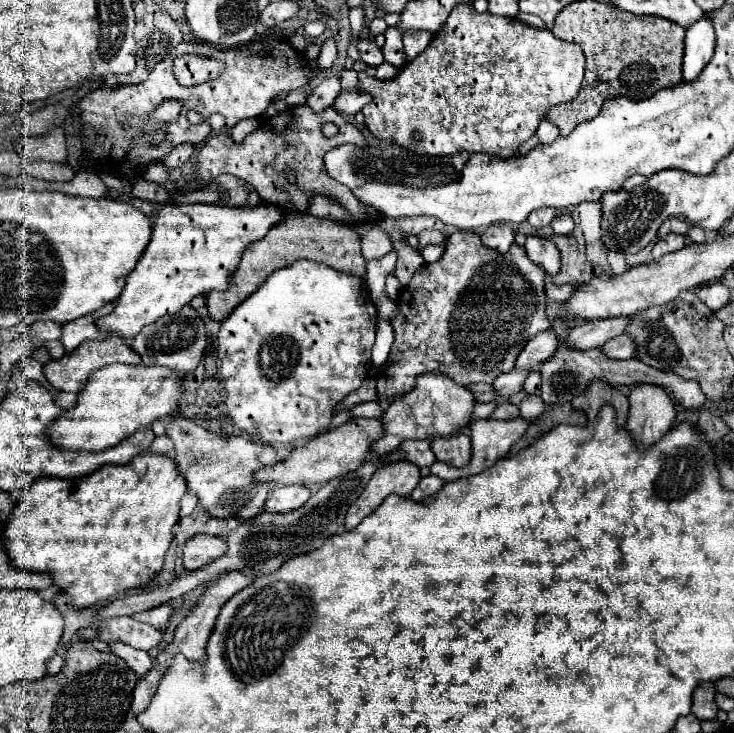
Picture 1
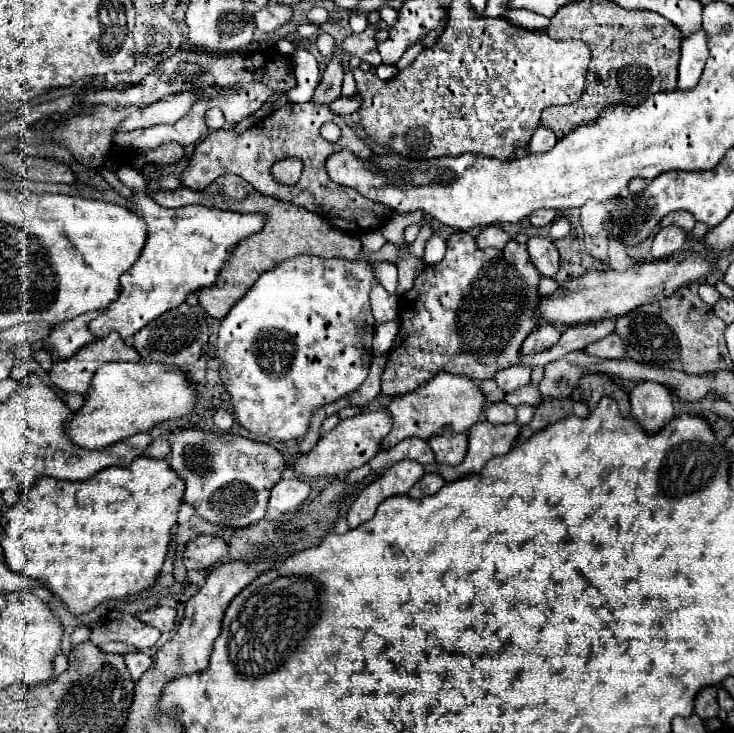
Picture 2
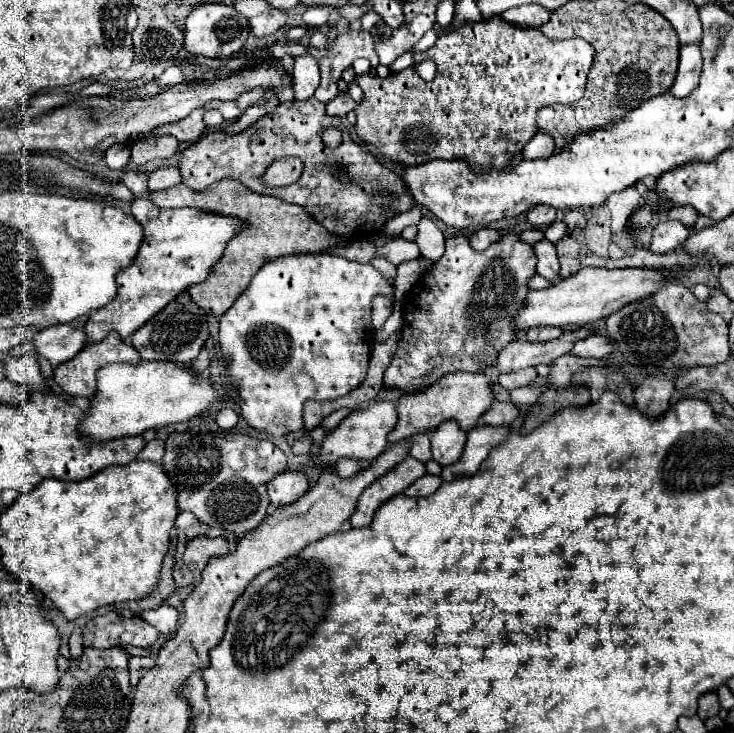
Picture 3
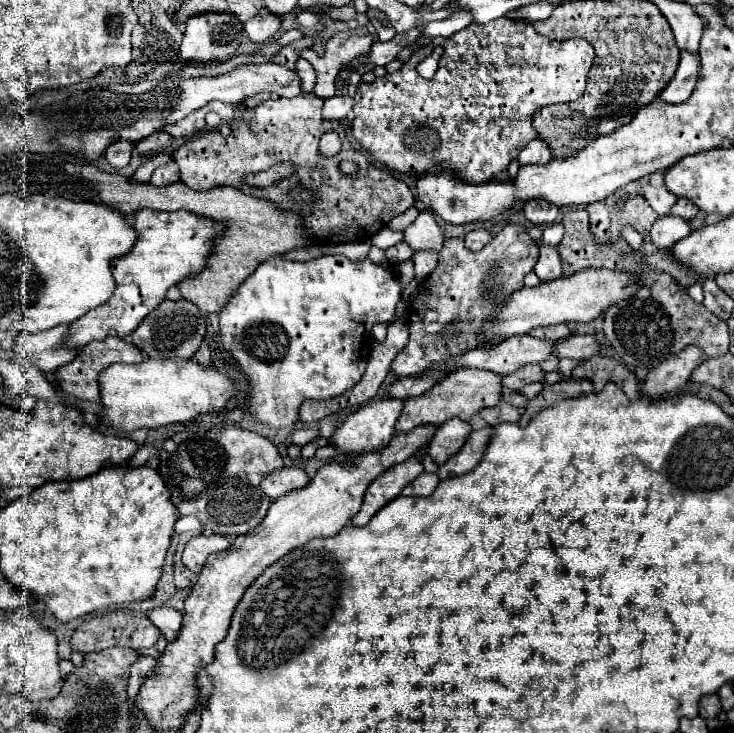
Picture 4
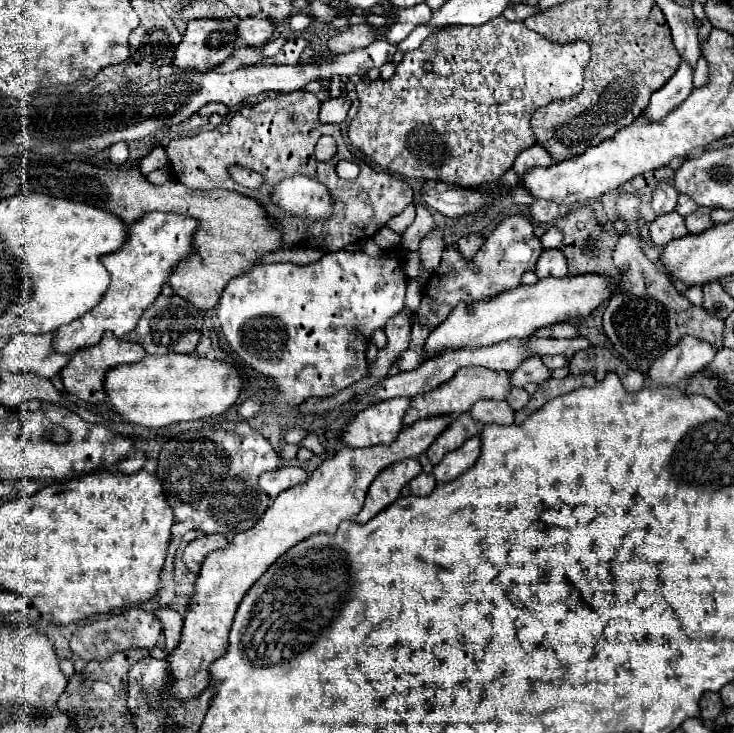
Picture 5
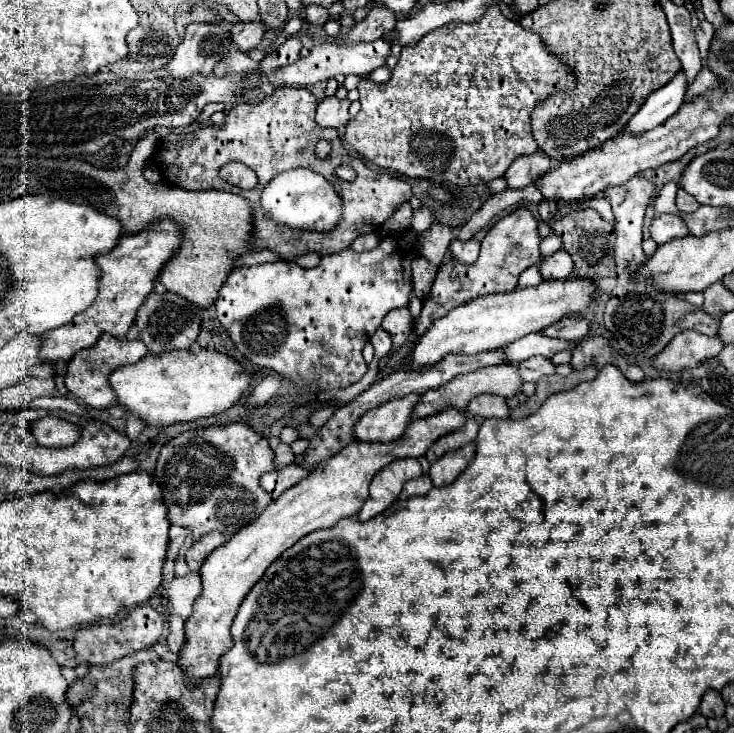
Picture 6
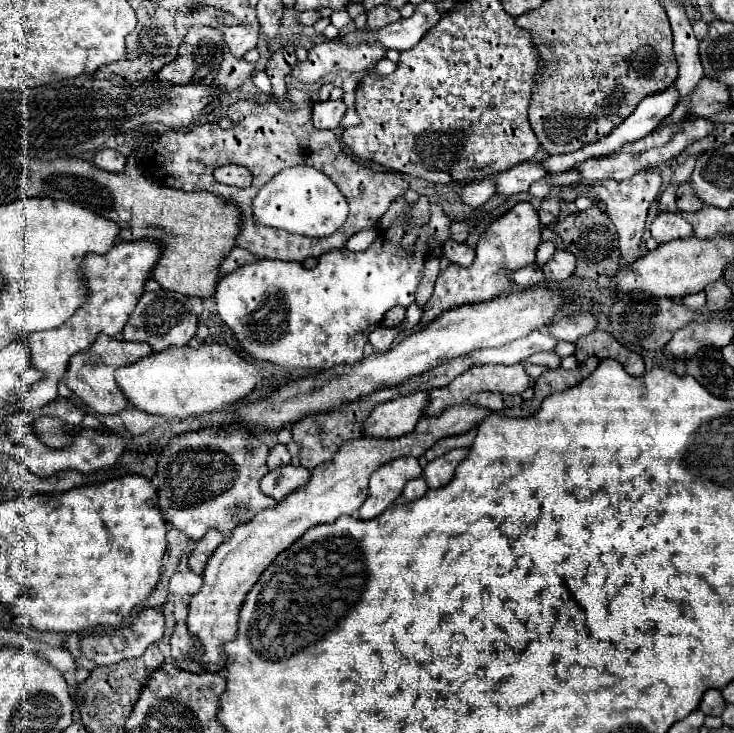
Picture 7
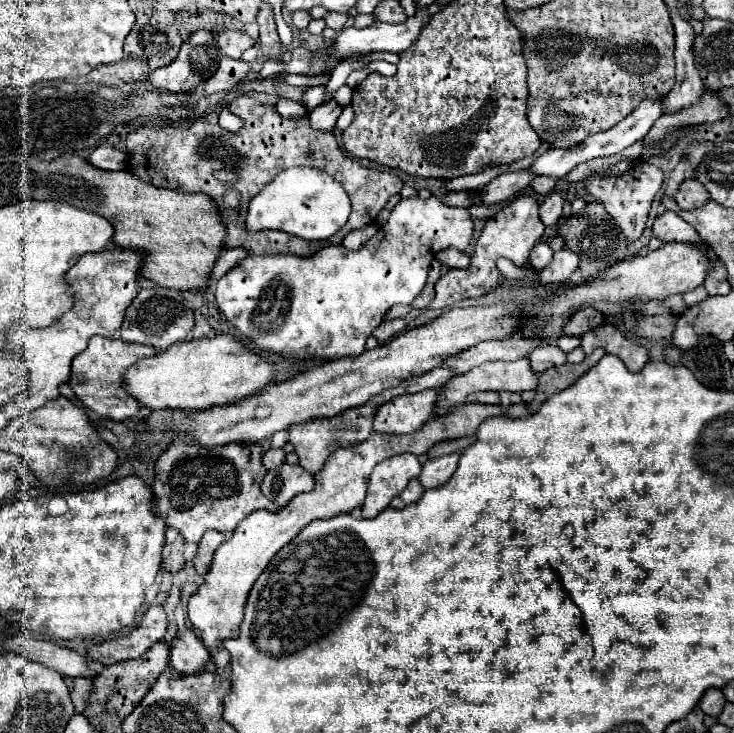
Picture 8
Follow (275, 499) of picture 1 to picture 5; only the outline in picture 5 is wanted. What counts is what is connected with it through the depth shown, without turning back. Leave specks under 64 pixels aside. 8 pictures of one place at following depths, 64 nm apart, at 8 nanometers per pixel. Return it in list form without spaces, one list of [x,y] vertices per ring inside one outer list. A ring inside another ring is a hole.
[[[282,466],[278,470],[270,470],[270,472],[264,472],[260,476],[260,488],[270,496],[270,498],[276,498],[280,492],[296,486],[296,484],[302,484],[308,480],[308,474],[306,470],[302,470],[300,466]]]

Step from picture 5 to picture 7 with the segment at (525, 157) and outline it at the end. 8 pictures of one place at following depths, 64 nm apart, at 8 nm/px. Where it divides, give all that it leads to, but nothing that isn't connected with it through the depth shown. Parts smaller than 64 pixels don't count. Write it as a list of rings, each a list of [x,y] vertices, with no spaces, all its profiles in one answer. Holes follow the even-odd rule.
[[[524,162],[524,164],[516,164],[510,170],[498,172],[494,174],[494,182],[496,182],[496,196],[512,196],[512,194],[520,194],[526,192],[530,188],[532,182],[540,180],[546,176],[546,170],[538,164],[538,162]]]

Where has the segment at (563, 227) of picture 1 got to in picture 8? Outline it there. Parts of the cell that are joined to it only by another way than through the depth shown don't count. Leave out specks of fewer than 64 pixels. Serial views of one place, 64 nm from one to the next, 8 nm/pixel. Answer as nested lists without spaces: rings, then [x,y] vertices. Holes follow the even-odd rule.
[[[540,242],[540,244],[536,244],[534,246],[534,250],[532,250],[532,254],[530,254],[530,268],[538,274],[538,272],[542,272],[550,262],[552,262],[552,248],[548,246],[548,244],[544,244],[544,242]]]

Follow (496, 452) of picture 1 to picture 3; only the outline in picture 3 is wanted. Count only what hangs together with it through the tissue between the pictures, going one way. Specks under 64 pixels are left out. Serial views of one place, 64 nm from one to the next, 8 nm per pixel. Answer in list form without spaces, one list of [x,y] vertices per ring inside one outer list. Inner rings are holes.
[[[482,426],[482,428],[472,428],[468,432],[468,442],[466,442],[466,448],[460,456],[458,462],[442,468],[442,480],[450,482],[454,478],[460,478],[460,476],[470,476],[474,474],[480,464],[486,460],[488,452],[498,446],[506,436],[506,428],[494,428],[494,426]]]

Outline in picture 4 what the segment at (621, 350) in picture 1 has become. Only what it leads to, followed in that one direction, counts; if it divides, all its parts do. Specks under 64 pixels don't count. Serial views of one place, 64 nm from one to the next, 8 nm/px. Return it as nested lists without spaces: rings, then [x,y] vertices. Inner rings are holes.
[[[570,336],[566,340],[560,340],[552,346],[552,352],[558,358],[576,358],[576,360],[584,360],[590,358],[594,354],[598,354],[598,344],[592,336]]]

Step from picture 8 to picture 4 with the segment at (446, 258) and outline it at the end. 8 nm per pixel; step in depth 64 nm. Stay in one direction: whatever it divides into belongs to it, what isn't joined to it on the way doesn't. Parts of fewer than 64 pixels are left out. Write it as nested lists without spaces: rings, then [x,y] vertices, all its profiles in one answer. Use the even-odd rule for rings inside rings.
[[[472,230],[472,232],[468,232],[466,238],[464,238],[464,246],[466,246],[468,250],[476,252],[476,250],[482,250],[490,240],[492,240],[492,234],[490,234],[488,230]]]

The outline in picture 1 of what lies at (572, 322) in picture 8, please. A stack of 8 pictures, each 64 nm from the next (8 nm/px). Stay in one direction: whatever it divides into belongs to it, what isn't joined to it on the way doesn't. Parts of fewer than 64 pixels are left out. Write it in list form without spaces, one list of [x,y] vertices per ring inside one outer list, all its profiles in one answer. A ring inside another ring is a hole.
[[[544,330],[542,334],[536,334],[536,338],[530,338],[520,352],[516,360],[516,368],[526,368],[526,370],[536,370],[538,364],[546,362],[552,358],[552,354],[558,348],[558,336],[554,330]]]

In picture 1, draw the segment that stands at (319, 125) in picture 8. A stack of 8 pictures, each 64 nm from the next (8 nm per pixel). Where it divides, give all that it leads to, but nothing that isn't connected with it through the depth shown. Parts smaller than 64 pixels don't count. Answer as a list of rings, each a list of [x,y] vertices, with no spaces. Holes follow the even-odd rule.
[[[342,88],[340,96],[338,96],[336,102],[334,102],[334,108],[336,108],[340,114],[356,114],[356,112],[360,112],[362,106],[368,104],[370,100],[372,100],[370,94],[360,92],[358,88],[354,88],[354,90]]]

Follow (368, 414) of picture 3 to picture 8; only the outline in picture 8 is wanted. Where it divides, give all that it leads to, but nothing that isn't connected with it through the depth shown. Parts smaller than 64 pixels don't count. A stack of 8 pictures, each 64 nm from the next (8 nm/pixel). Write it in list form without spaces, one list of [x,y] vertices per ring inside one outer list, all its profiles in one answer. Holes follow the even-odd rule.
[[[430,388],[416,394],[396,396],[378,408],[374,418],[374,430],[384,434],[412,434],[424,426],[424,422],[436,418],[438,388]]]

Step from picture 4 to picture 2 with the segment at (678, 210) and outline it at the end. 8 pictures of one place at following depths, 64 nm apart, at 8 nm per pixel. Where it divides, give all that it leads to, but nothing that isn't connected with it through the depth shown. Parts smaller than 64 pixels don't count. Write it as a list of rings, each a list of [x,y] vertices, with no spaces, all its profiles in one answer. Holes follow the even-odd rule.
[[[680,210],[680,212],[672,212],[672,214],[664,216],[660,224],[662,224],[662,226],[668,226],[668,224],[678,224],[678,226],[680,226],[680,228],[684,228],[686,232],[692,232],[692,228],[694,228],[696,220],[694,220],[694,218],[692,218],[692,214],[688,214],[686,210]]]

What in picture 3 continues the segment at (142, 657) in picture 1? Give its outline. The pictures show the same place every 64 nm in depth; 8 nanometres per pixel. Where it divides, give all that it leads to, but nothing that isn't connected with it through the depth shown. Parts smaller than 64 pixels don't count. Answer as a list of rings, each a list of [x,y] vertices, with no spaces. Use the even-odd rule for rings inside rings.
[[[132,656],[130,662],[128,662],[128,670],[130,670],[130,686],[136,688],[138,680],[140,680],[140,678],[144,676],[144,672],[146,672],[148,668],[152,668],[152,666],[154,666],[154,658],[152,658],[152,656],[144,656],[144,658]]]

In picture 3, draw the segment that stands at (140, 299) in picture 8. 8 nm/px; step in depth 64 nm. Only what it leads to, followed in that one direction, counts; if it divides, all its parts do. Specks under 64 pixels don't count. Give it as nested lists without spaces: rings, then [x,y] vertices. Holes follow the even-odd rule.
[[[170,302],[164,310],[160,310],[160,314],[156,314],[140,330],[136,330],[130,342],[140,352],[142,360],[168,360],[190,364],[198,356],[200,346],[206,342],[206,338],[208,338],[206,314],[194,302],[188,304]]]

